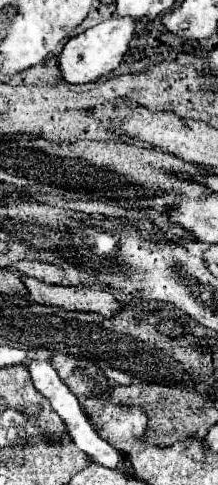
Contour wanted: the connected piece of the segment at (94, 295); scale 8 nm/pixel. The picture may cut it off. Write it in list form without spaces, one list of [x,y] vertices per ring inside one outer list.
[[[23,278],[31,298],[43,306],[59,306],[71,312],[95,312],[105,318],[117,316],[121,304],[105,290],[75,288],[75,286],[51,286],[33,278]]]

